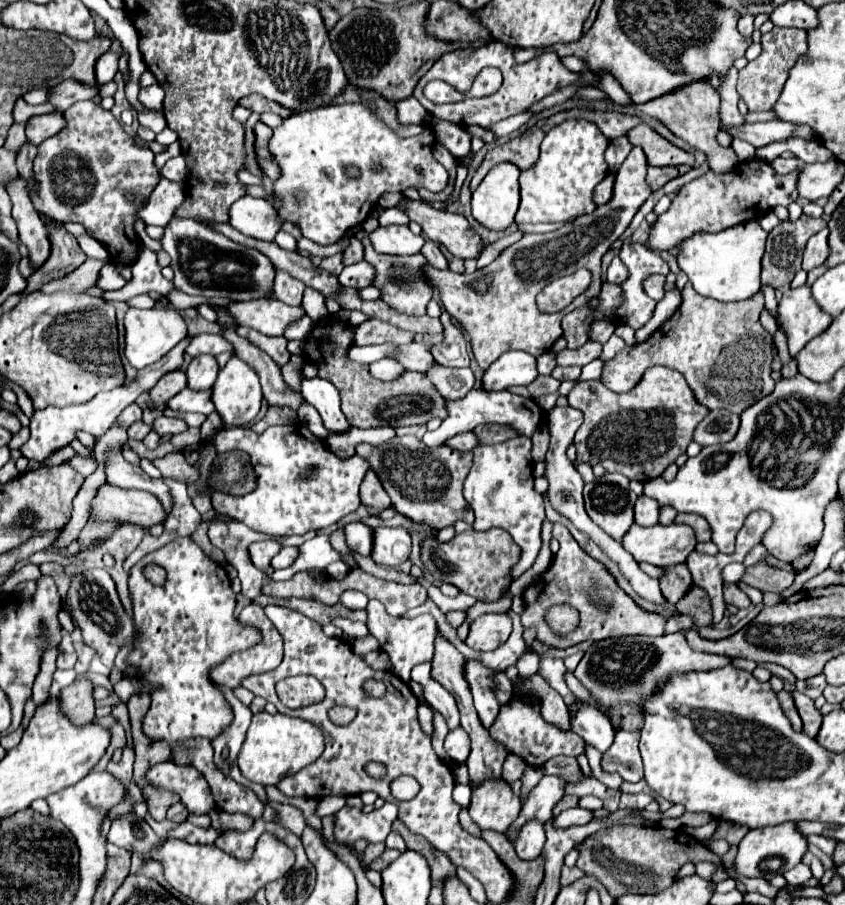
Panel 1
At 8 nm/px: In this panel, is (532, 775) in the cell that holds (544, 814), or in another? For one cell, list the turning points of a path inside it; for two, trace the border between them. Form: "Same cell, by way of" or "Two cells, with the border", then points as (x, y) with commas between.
Two cells, with the border (522, 803), (527, 800), (528, 793), (537, 786), (544, 775)

